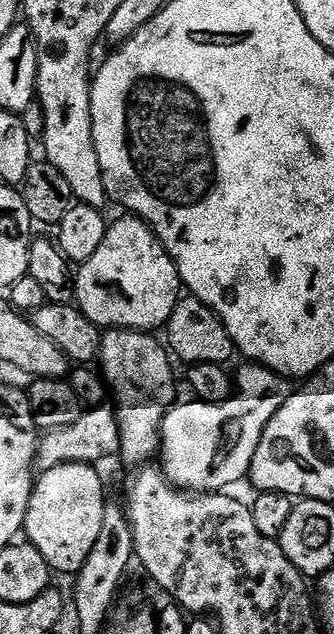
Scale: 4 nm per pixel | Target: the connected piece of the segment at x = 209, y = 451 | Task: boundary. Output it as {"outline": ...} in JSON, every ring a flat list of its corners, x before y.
{"outline":[[245,363,245,366,238,371,237,379,235,375,235,388,227,397,220,401,213,402,190,399,191,401,185,401,182,405,177,403,166,409,165,417,161,420,161,435,159,438,159,468,161,472,165,474,166,479,168,479,172,485,176,485,178,489,191,493,219,493,228,490,230,488,228,485,237,485,240,481,244,482,249,476,249,467,251,465,251,459,255,455,255,447,259,447,259,439,263,435,267,423,271,423,275,411,279,411,279,407,283,407,287,396,287,388,285,389,285,385,287,385,286,378,280,377,277,373,272,373,266,365]]}

